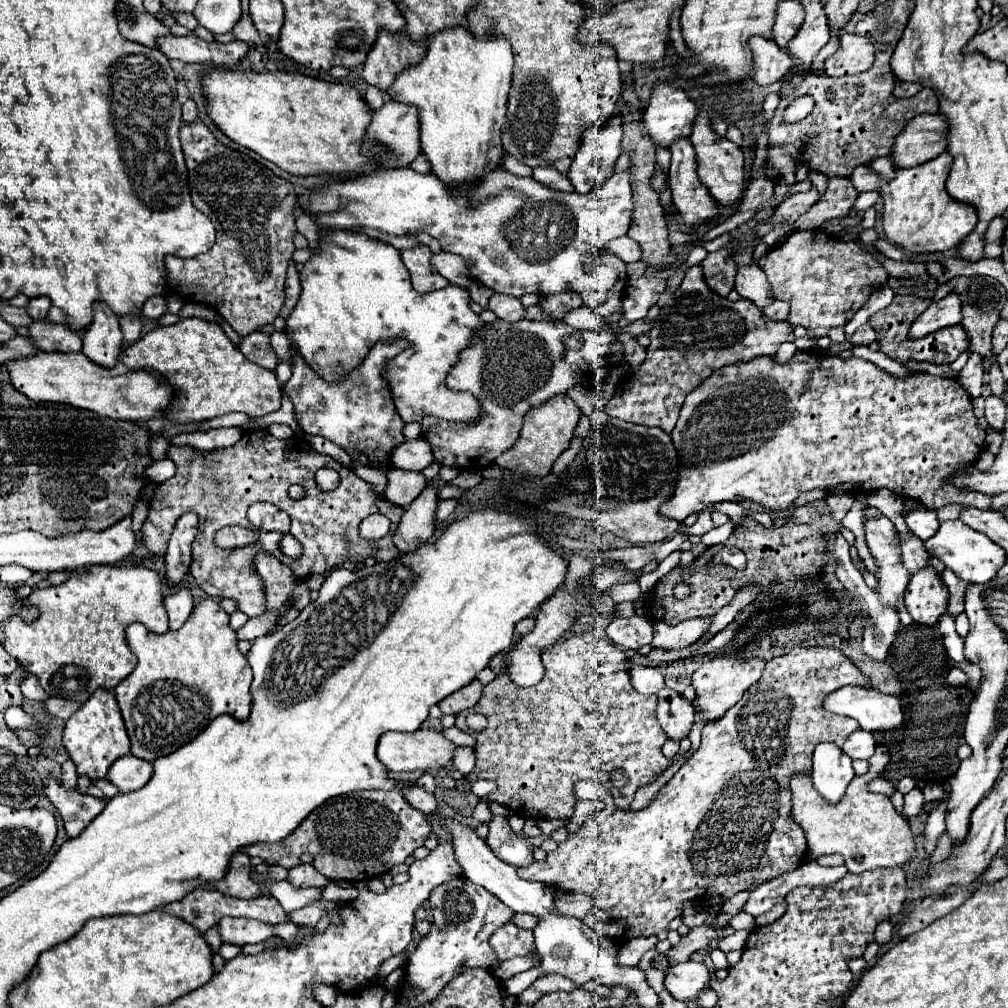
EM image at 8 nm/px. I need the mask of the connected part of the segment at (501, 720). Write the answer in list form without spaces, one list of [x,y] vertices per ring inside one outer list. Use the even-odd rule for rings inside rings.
[[[584,631],[584,633],[572,635],[572,637],[568,637],[568,639],[562,639],[560,643],[556,643],[556,645],[552,645],[552,647],[548,647],[548,649],[542,651],[542,663],[544,663],[546,673],[544,673],[544,679],[542,679],[538,685],[534,685],[534,687],[528,687],[528,689],[518,687],[518,685],[510,679],[508,673],[498,673],[492,683],[484,685],[484,693],[482,693],[482,699],[480,699],[480,701],[478,701],[472,709],[464,709],[462,713],[456,715],[456,727],[462,729],[462,731],[466,731],[466,733],[470,733],[470,729],[468,729],[468,725],[466,725],[466,717],[468,717],[470,713],[484,713],[484,715],[488,717],[488,727],[486,727],[484,731],[480,731],[480,733],[474,733],[474,739],[476,739],[476,745],[474,745],[474,751],[476,751],[476,769],[474,769],[474,773],[470,775],[468,781],[474,781],[474,779],[490,779],[490,781],[496,781],[498,787],[496,787],[496,791],[490,793],[490,801],[496,801],[496,803],[508,807],[514,815],[520,815],[520,817],[524,817],[524,819],[538,819],[538,821],[540,821],[540,819],[564,819],[564,821],[568,821],[568,819],[572,817],[572,813],[574,813],[574,803],[576,803],[576,799],[574,799],[574,795],[572,795],[572,787],[574,787],[574,783],[576,783],[578,779],[594,779],[594,781],[602,783],[602,785],[608,787],[608,791],[612,793],[616,807],[622,809],[622,811],[628,811],[636,789],[642,787],[642,785],[646,785],[646,783],[652,783],[652,781],[668,767],[670,759],[662,753],[662,745],[664,745],[664,741],[666,741],[666,735],[664,735],[662,727],[660,727],[658,721],[656,721],[656,713],[654,713],[654,711],[656,711],[656,695],[642,695],[642,693],[634,691],[634,687],[630,685],[628,671],[624,669],[626,661],[630,661],[630,659],[626,657],[626,653],[624,653],[622,649],[618,649],[612,641],[600,639],[600,637],[596,637],[592,631]],[[614,771],[626,773],[626,785],[624,785],[624,787],[616,787],[616,785],[612,783],[610,777],[612,777]]]

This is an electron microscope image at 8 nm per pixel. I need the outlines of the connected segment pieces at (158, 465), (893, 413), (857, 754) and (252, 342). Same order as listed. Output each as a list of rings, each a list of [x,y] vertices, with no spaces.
[[[160,459],[160,461],[156,461],[154,465],[150,465],[148,469],[146,469],[146,475],[152,479],[152,481],[156,481],[156,483],[164,483],[164,481],[168,481],[170,477],[174,477],[174,461],[172,459]]]
[[[798,351],[788,363],[780,365],[772,357],[756,357],[746,363],[734,363],[726,365],[720,371],[714,371],[708,379],[704,379],[690,395],[686,397],[680,419],[672,431],[672,441],[678,451],[680,459],[680,471],[678,471],[678,485],[674,497],[660,507],[660,513],[664,517],[684,521],[690,513],[702,511],[704,505],[718,503],[718,501],[754,501],[758,505],[764,505],[768,511],[786,511],[802,493],[810,491],[832,491],[832,493],[870,493],[876,489],[890,489],[898,497],[908,497],[908,499],[920,499],[922,505],[928,509],[938,509],[950,503],[958,505],[968,505],[968,507],[978,507],[978,509],[992,509],[992,497],[970,491],[970,489],[958,489],[952,483],[952,475],[962,469],[970,469],[984,445],[986,431],[978,427],[978,419],[972,413],[972,399],[964,391],[964,387],[956,379],[948,377],[936,377],[930,373],[910,373],[908,377],[894,377],[886,373],[884,369],[876,367],[870,361],[852,357],[852,359],[842,359],[838,355],[826,355],[818,357],[808,351]]]
[[[858,729],[858,731],[854,731],[850,737],[848,737],[848,741],[844,743],[844,747],[842,747],[852,759],[870,759],[872,757],[872,753],[874,753],[874,749],[876,749],[876,743],[874,737],[872,737],[872,733],[868,733],[868,731],[864,731],[864,729]]]
[[[252,333],[252,335],[240,337],[240,351],[244,353],[246,359],[266,369],[276,367],[276,353],[270,347],[270,337],[264,333]]]

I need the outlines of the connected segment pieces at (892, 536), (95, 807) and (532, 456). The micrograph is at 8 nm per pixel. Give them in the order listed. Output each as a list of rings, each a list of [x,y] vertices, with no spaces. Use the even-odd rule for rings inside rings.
[[[876,515],[876,519],[864,519],[864,531],[870,553],[880,567],[878,593],[882,597],[882,603],[896,607],[898,597],[904,595],[906,585],[910,581],[910,573],[900,565],[896,527],[888,517]]]
[[[52,775],[44,779],[44,793],[50,803],[60,811],[68,837],[78,837],[106,807],[106,799],[82,795],[76,789],[66,789]]]
[[[556,395],[548,399],[548,403],[542,403],[540,407],[530,409],[524,415],[524,425],[520,431],[520,439],[516,445],[505,451],[495,459],[494,464],[520,473],[530,473],[530,475],[546,475],[552,469],[552,463],[558,459],[558,455],[568,449],[570,439],[574,437],[574,427],[580,419],[580,409],[578,405],[568,397],[568,395]]]

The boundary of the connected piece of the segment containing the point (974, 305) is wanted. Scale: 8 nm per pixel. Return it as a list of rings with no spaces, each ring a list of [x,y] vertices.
[[[976,275],[976,277],[956,277],[956,279],[946,281],[946,285],[950,287],[950,293],[958,295],[960,301],[962,301],[962,325],[964,325],[964,331],[968,333],[968,337],[972,339],[972,351],[980,353],[990,363],[990,369],[986,373],[990,391],[994,395],[1002,395],[1002,391],[1006,389],[1006,383],[1004,383],[1002,371],[996,365],[996,359],[994,359],[994,353],[992,353],[992,329],[1000,319],[1002,307],[1006,305],[1006,289],[996,279],[980,277],[980,275]]]

